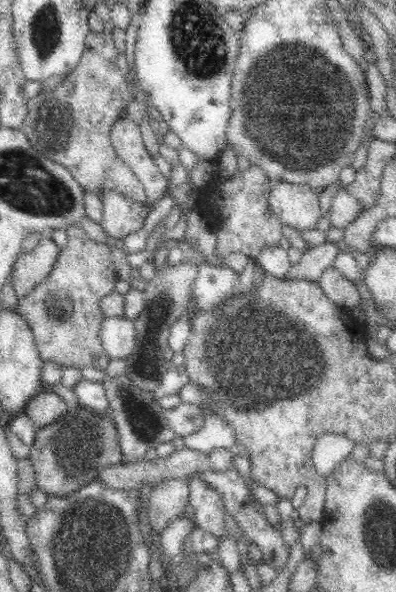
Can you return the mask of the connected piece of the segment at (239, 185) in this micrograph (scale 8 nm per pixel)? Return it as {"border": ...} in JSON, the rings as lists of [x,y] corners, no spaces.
{"border":[[[257,165],[240,172],[230,181],[219,181],[213,176],[205,187],[199,190],[196,209],[208,218],[212,230],[216,231],[215,256],[218,261],[230,253],[256,257],[264,246],[279,245],[282,239],[282,223],[269,208],[268,195],[273,183]]]}

